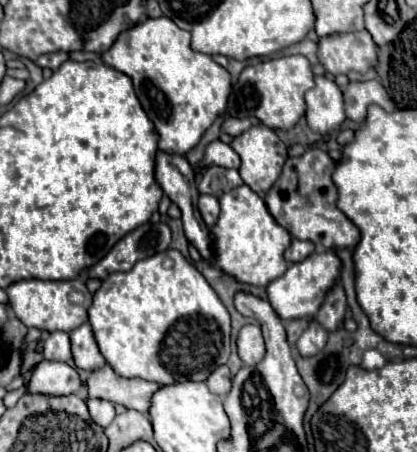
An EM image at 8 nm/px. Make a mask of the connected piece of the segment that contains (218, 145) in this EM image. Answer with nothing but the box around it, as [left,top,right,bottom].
[201,139,241,169]

